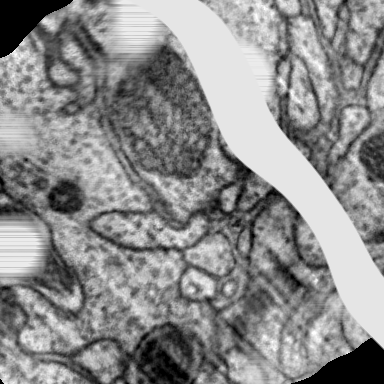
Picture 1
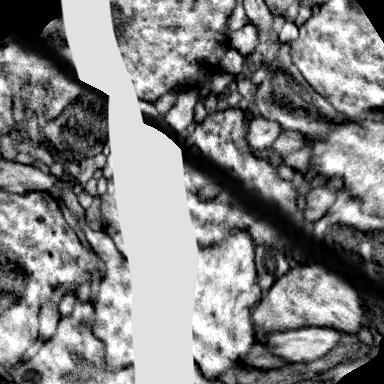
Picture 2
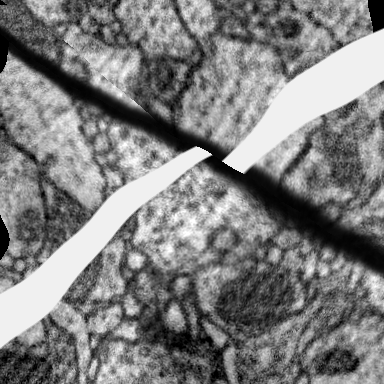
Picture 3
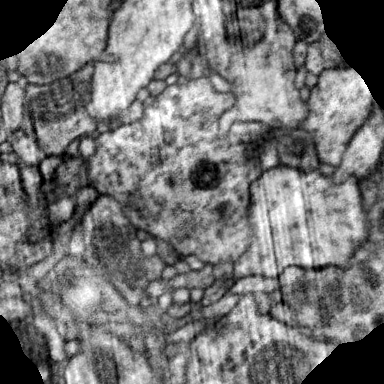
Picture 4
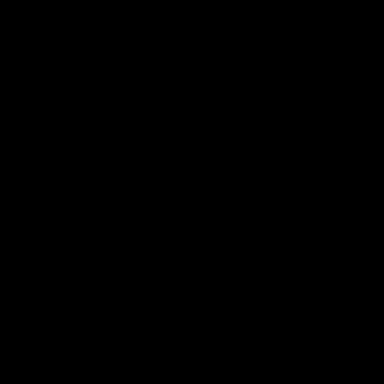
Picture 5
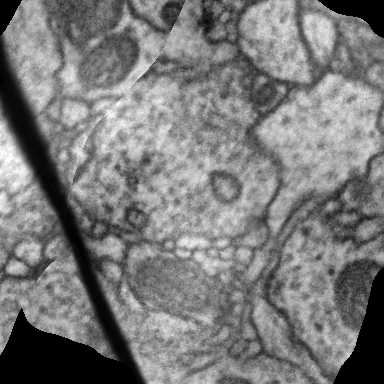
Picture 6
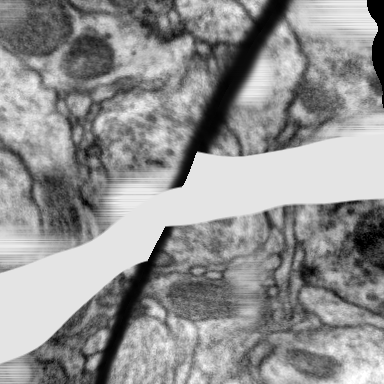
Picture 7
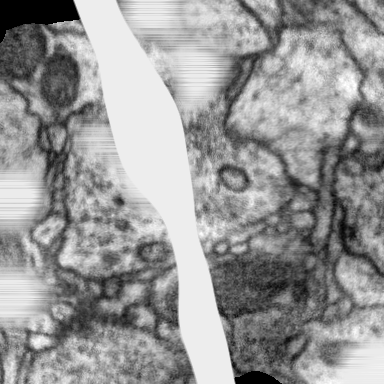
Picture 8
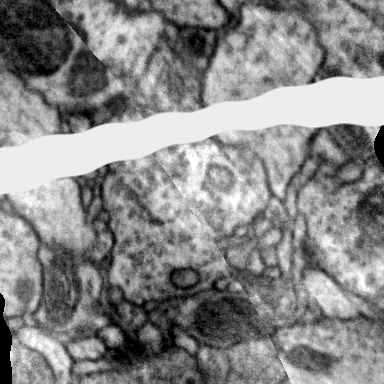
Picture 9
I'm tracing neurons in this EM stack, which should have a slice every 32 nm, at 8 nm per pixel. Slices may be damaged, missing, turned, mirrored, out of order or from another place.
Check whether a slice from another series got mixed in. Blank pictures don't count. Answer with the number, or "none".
1

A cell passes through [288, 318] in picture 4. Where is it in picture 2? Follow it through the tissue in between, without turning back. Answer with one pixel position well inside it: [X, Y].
[47, 318]

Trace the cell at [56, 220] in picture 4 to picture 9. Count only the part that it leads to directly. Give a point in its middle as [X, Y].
[149, 336]

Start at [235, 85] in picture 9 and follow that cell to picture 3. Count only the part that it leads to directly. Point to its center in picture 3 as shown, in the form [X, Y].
[238, 106]

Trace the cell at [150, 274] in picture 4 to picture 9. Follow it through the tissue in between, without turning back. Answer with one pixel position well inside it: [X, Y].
[238, 257]

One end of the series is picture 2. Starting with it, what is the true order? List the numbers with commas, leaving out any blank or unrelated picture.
2, 6, 8, 7, 9, 3, 4

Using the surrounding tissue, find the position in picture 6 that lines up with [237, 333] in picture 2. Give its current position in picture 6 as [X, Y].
[330, 88]

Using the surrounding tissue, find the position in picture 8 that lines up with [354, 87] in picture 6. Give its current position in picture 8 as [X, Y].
[309, 32]

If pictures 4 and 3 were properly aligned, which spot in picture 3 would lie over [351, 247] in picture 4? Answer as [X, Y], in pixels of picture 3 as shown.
[278, 74]

